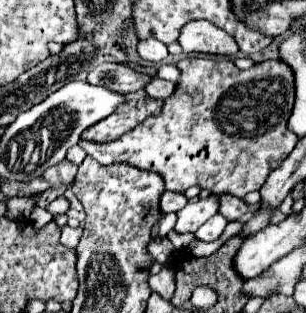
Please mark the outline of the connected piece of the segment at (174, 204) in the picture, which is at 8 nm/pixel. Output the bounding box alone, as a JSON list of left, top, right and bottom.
[161,191,187,213]

